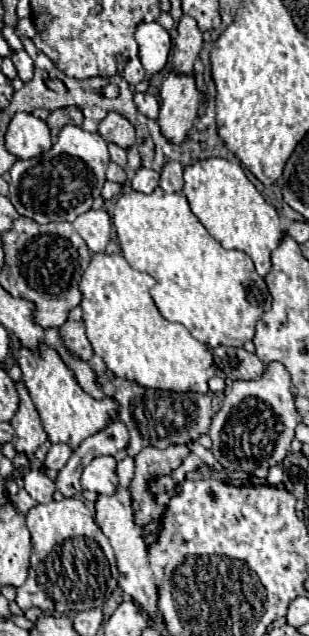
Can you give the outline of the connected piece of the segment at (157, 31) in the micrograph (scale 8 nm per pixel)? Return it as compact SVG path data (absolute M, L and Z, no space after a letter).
M155 21L141 23L135 31L135 39L139 43L139 57L149 75L159 73L169 57L171 39L169 33Z

